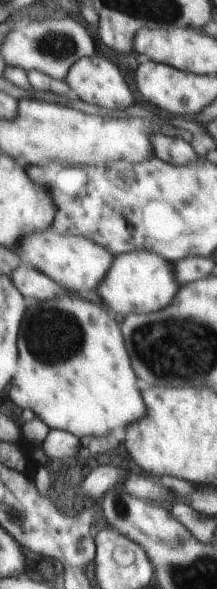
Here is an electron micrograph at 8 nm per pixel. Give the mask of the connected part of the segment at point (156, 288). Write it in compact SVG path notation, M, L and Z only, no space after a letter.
M133 251L114 257L114 263L107 270L105 280L101 280L95 290L102 301L103 308L115 317L130 313L149 313L163 310L181 285L173 275L174 265L163 257L150 251Z

